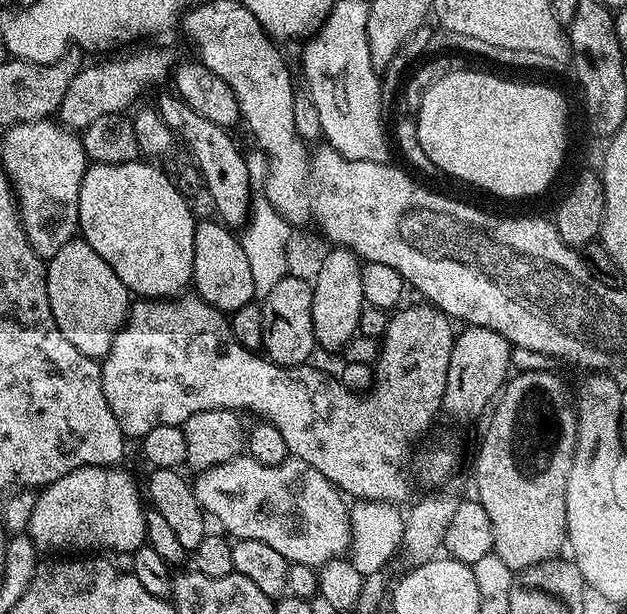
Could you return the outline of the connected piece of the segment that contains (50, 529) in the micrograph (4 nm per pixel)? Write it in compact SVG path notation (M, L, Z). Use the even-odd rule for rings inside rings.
M118 466L82 467L63 475L58 481L39 491L39 496L30 508L27 533L37 551L52 554L78 554L80 550L106 550L106 552L136 552L147 541L145 505L142 506L142 490L133 476Z

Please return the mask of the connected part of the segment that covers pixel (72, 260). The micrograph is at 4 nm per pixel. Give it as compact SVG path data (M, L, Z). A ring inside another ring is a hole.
M73 238L47 261L46 290L50 310L58 330L66 334L77 350L93 358L102 358L110 350L118 330L128 318L130 293L128 287L110 270L110 262L98 254L83 238Z

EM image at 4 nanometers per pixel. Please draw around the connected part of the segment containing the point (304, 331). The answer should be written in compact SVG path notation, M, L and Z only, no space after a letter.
M295 274L286 275L270 294L263 296L260 308L263 355L283 368L309 363L313 359L312 351L318 348L312 317L312 284Z

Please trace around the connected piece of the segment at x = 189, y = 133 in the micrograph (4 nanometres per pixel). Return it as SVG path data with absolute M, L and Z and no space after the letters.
M169 94L164 105L159 105L158 111L166 126L170 126L177 137L184 136L188 143L188 152L194 162L192 164L203 176L203 183L214 196L216 216L220 223L227 224L233 230L247 224L248 213L252 211L254 185L248 169L248 156L240 153L239 146L232 141L233 133L202 118L202 114L194 114L194 110L190 110L190 106L183 104L175 94Z

